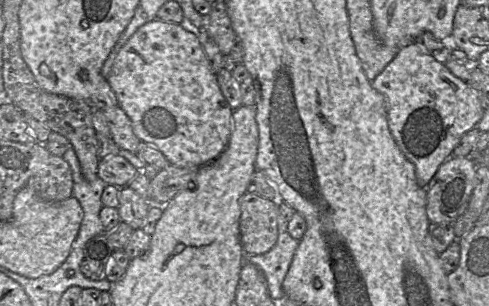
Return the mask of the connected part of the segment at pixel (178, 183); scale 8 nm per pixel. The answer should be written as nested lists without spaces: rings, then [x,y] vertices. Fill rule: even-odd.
[[[172,164],[160,170],[151,179],[151,201],[168,203],[179,192],[185,189],[193,189],[196,186],[196,177],[200,167],[179,168]]]

